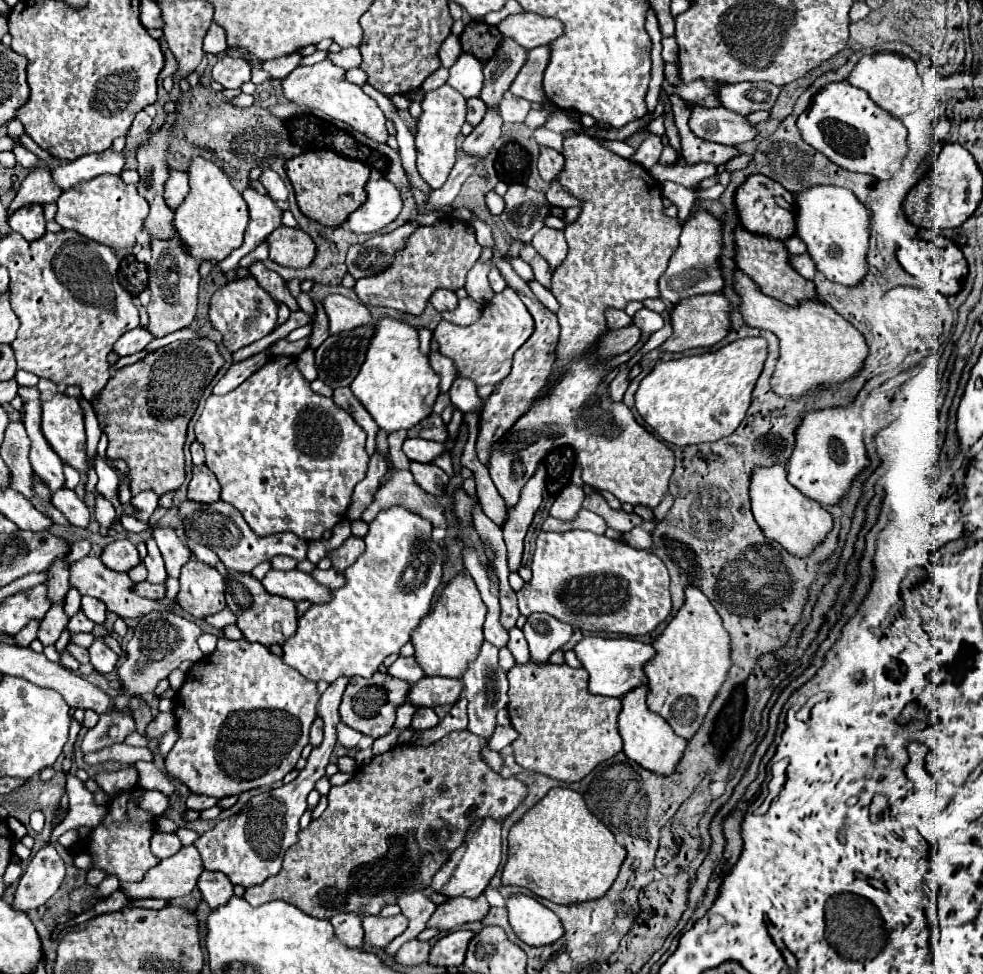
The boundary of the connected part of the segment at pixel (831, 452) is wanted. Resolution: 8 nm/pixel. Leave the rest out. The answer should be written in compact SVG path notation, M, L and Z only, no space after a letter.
M861 391L853 405L843 409L823 409L823 411L811 411L803 417L799 429L797 429L797 447L793 449L791 461L789 461L789 483L795 485L799 491L803 491L809 499L817 499L821 507L839 505L851 485L855 483L857 475L869 467L869 455L863 441L865 423L861 419L861 405L865 401L865 391Z

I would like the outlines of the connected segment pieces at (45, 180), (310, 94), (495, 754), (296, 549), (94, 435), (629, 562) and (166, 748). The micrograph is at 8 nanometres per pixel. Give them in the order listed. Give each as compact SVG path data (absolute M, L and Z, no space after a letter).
M37 167L23 179L23 183L21 183L11 207L9 207L9 215L13 211L17 211L19 207L25 207L25 205L31 205L31 203L39 205L55 203L59 195L61 195L61 189L53 183L51 169Z
M329 59L315 63L311 67L297 67L283 79L283 95L293 103L315 107L315 109L323 111L325 115L329 115L331 119L337 119L337 121L343 121L343 123L355 127L355 131L361 131L365 137L369 137L377 143L387 143L389 135L385 129L383 111L371 97L367 97L363 93L363 89L359 85L347 83L343 79L343 73L345 71L337 65L333 65Z
M485 743L483 749L481 749L481 757L485 759L485 763L487 763L495 773L501 773L501 769L503 769L503 757L501 757L499 751L489 749L489 745Z
M185 501L179 509L179 517L181 517L181 527L185 529L185 533L193 541L215 551L215 555L221 559L221 563L227 569L249 573L255 565L259 565L261 561L271 561L275 555L289 555L297 561L303 561L307 555L307 541L299 539L293 533L269 535L269 539L261 539L259 535L253 535L251 527L247 527L241 513L237 513L235 507L225 501L217 501L217 503Z
M80 397L80 403L81 407L83 407L83 412L85 415L87 455L90 459L94 459L97 455L96 449L103 431L100 428L100 424L91 403L89 403L83 397Z
M541 531L531 567L533 579L517 593L519 611L527 617L543 611L575 629L639 637L651 633L671 613L669 573L661 559L605 535Z
M173 727L173 731L167 731L167 733L161 737L161 741L159 741L159 751L161 751L163 755L167 755L167 753L173 749L173 745L177 743L177 739L179 739L179 731L177 731L177 727Z

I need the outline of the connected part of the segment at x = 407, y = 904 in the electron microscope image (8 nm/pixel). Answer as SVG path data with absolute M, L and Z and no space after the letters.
M417 887L411 893L401 893L401 897L397 899L397 905L401 907L401 913L409 919L409 927L407 927L407 931L403 935L399 935L397 939L393 939L387 945L387 953L389 955L395 955L395 951L403 943L415 939L427 927L429 917L437 909L437 905L431 901L431 897L427 893L427 887Z

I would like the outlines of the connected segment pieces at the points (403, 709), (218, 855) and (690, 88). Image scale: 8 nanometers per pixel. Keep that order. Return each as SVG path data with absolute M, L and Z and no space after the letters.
M405 703L397 709L397 723L395 723L395 729L405 729L411 725L411 717L415 713L415 705L413 703Z
M337 679L319 697L317 715L325 723L325 727L323 727L325 739L317 749L311 751L309 761L307 761L305 769L299 773L299 777L289 785L281 785L277 789L255 795L245 805L245 809L241 813L219 821L211 831L203 833L195 841L195 847L201 853L205 869L221 871L223 875L227 875L227 879L233 885L241 885L245 889L261 885L267 877L273 877L273 875L277 875L281 871L285 851L291 845L297 843L299 819L307 809L307 795L313 791L315 783L325 775L329 755L331 755L331 751L333 751L333 747L337 743L335 727L341 721L339 719L339 703L341 703L341 697L343 697L343 691L345 691L347 683L349 683L349 679Z
M693 81L689 85L679 85L677 87L677 95L681 99L685 99L687 103L697 103L703 97L707 97L707 93L709 93L709 89L707 89L705 81Z

